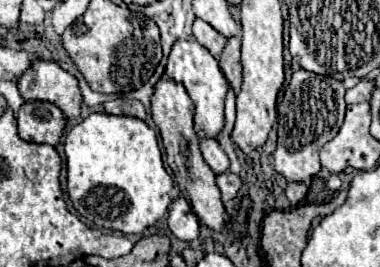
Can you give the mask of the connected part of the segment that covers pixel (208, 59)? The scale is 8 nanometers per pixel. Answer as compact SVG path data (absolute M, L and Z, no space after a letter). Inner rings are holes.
M188 37L184 41L174 43L174 47L170 51L166 75L172 81L176 81L178 85L182 85L186 89L186 93L190 95L190 99L194 103L196 135L200 139L208 139L208 137L218 139L218 135L224 127L224 101L226 101L226 91L228 91L228 81L222 75L218 61L194 37Z

